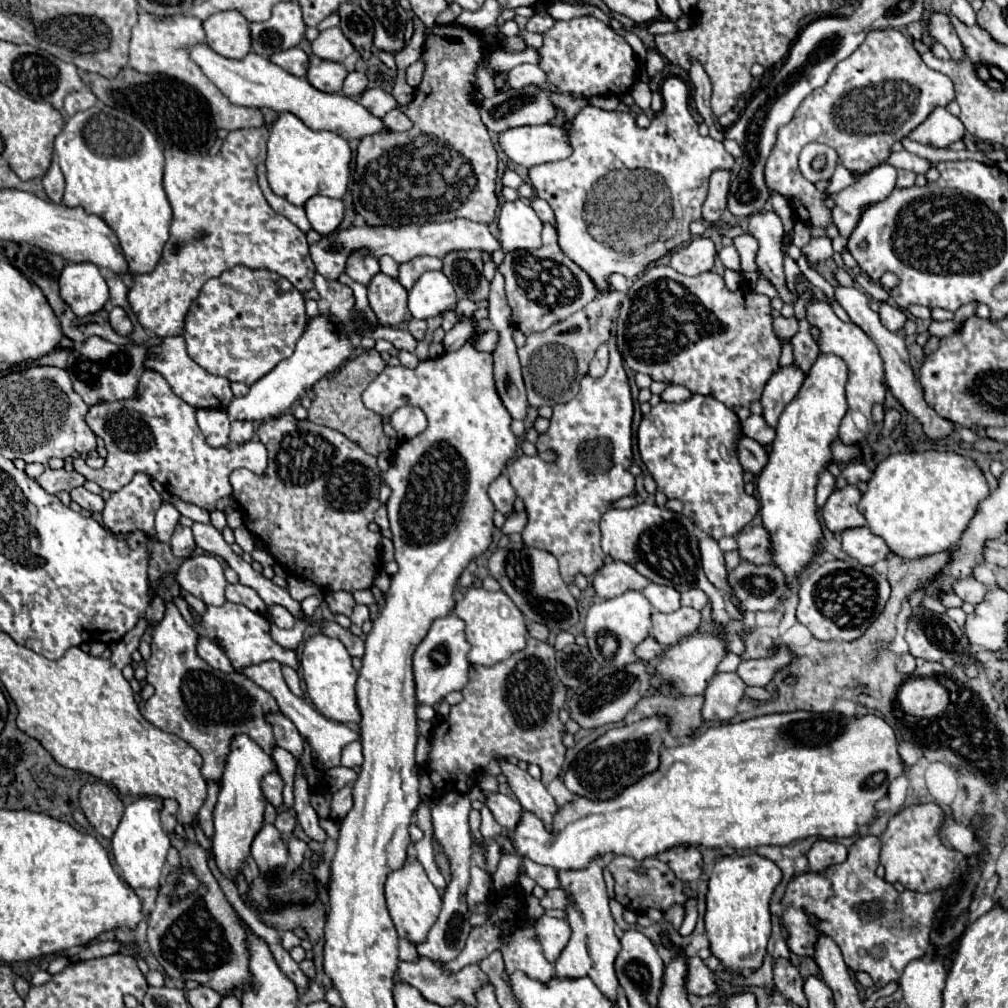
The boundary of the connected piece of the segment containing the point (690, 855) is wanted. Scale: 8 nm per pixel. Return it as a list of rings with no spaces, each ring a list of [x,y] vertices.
[[[695,846],[667,850],[665,854],[657,854],[657,858],[665,862],[683,884],[699,880],[703,872],[703,858]]]

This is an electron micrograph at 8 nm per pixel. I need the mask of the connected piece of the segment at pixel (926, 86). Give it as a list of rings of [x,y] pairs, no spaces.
[[[887,28],[887,30],[875,30],[869,32],[865,42],[845,60],[841,60],[833,74],[829,76],[827,84],[813,90],[797,108],[797,114],[793,116],[793,120],[783,126],[779,130],[777,136],[777,146],[773,148],[773,154],[769,156],[769,162],[765,166],[765,180],[767,186],[785,196],[797,216],[797,220],[809,224],[809,226],[821,226],[821,228],[829,228],[833,224],[833,216],[825,204],[825,200],[829,198],[827,192],[817,190],[813,182],[805,180],[803,174],[797,168],[797,156],[801,152],[801,148],[809,142],[823,142],[831,148],[837,150],[843,166],[851,172],[851,174],[865,174],[871,168],[875,168],[877,164],[885,162],[891,156],[891,146],[899,140],[903,140],[913,128],[917,128],[929,114],[933,108],[937,106],[947,106],[951,100],[955,98],[955,90],[953,90],[953,82],[941,74],[931,70],[919,56],[919,52],[915,50],[913,42],[895,28]]]

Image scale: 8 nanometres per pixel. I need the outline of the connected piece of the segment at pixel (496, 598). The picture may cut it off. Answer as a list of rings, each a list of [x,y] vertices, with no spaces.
[[[471,586],[463,600],[455,604],[455,616],[459,616],[465,622],[465,636],[471,644],[469,652],[469,664],[477,666],[495,666],[497,662],[503,662],[511,654],[525,648],[527,642],[527,626],[521,610],[513,606],[513,600],[503,592],[489,592],[485,588]]]

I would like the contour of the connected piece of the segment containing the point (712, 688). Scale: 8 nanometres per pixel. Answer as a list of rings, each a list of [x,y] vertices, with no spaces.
[[[717,672],[705,690],[703,718],[711,722],[727,722],[737,714],[737,704],[747,684],[735,672]]]

